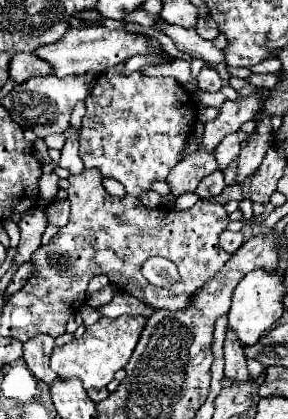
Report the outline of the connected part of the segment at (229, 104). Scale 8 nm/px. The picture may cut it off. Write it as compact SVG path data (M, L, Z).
M261 91L253 93L249 97L239 95L235 101L225 101L221 105L221 113L217 115L217 119L213 119L205 125L203 147L199 151L207 151L207 153L215 151L225 135L239 131L239 127L245 121L253 121L253 117L259 113L261 105L263 105Z

